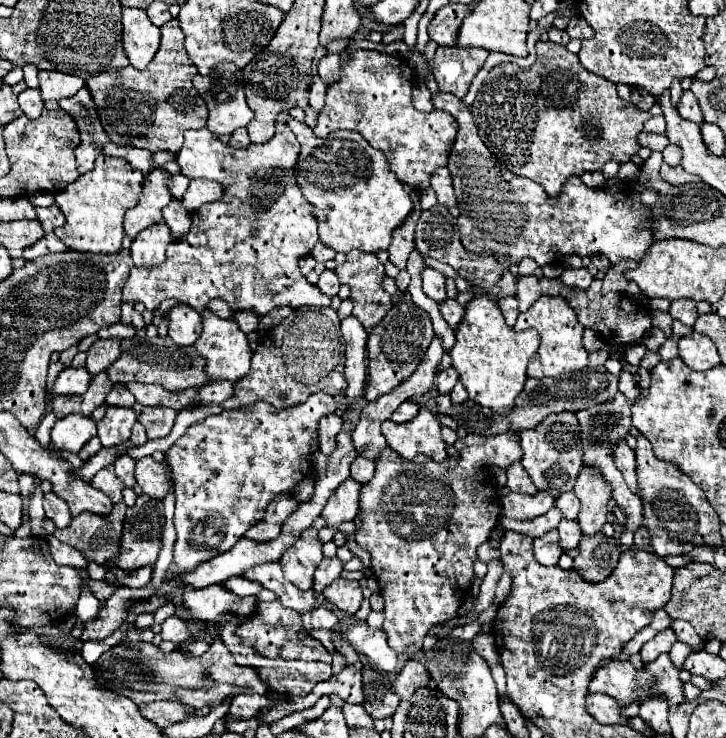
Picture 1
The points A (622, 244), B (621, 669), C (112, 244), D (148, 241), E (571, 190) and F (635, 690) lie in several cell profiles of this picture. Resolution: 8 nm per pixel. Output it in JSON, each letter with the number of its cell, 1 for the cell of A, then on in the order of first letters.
{"A":1,"B":2,"C":3,"D":4,"E":1,"F":2}

